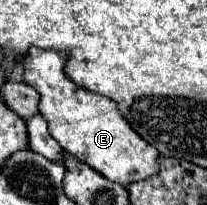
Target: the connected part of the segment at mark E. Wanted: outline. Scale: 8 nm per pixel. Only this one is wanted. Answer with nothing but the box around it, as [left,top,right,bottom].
[22,48,160,186]

